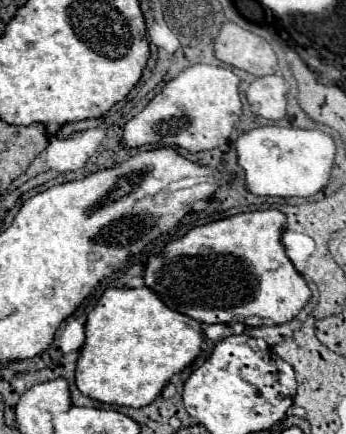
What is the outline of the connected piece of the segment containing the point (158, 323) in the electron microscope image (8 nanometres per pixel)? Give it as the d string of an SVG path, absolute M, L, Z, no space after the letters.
M149 287L139 289L107 289L95 309L89 313L85 323L85 345L81 347L81 355L77 361L77 387L83 395L97 399L109 405L125 405L125 407L145 407L153 403L169 379L179 373L185 365L189 365L201 351L203 329L201 323L179 315L179 311L171 311L155 291Z

